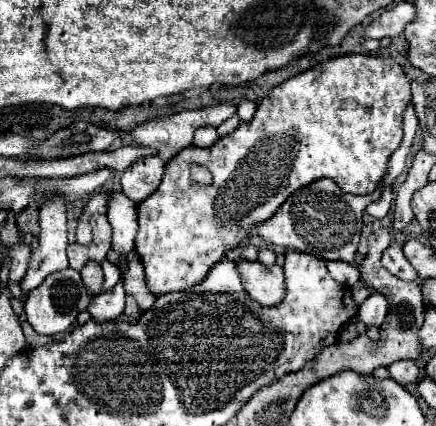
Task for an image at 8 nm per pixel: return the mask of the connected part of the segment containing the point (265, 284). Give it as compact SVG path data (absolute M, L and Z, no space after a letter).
M241 261L241 281L245 291L263 307L279 305L285 299L285 273L283 267L265 267L259 261Z

